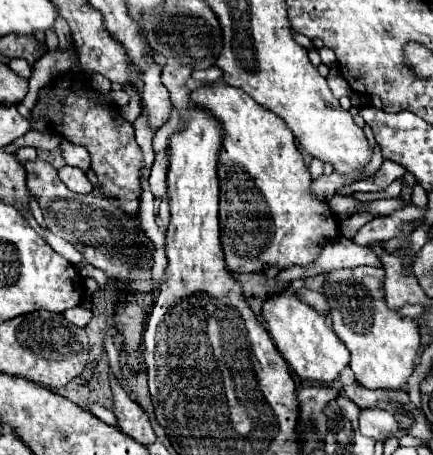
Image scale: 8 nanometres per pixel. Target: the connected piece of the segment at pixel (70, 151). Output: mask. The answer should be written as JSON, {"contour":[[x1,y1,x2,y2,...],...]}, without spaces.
{"contour":[[63,140,59,148,61,148,61,154,63,154,63,158,65,158,65,162,67,162,69,166,77,166,77,168,81,168,83,172,89,170,89,152,87,152,83,146,77,146,77,144,73,144,73,142]]}

